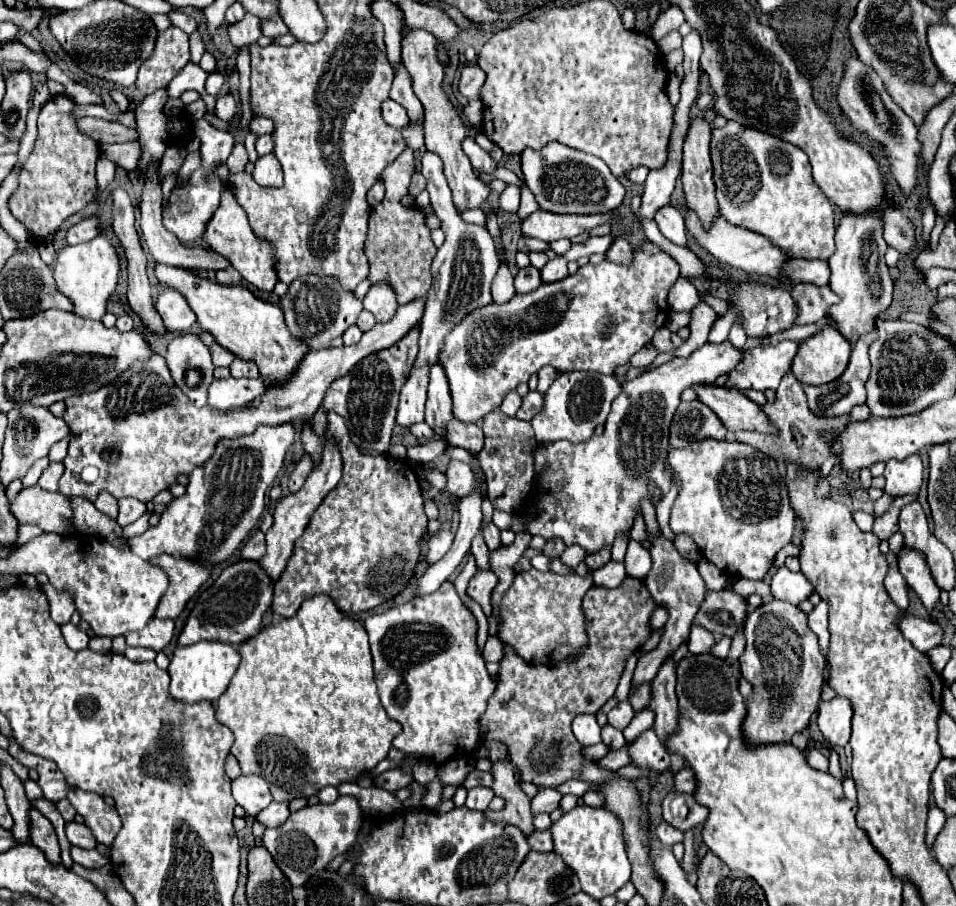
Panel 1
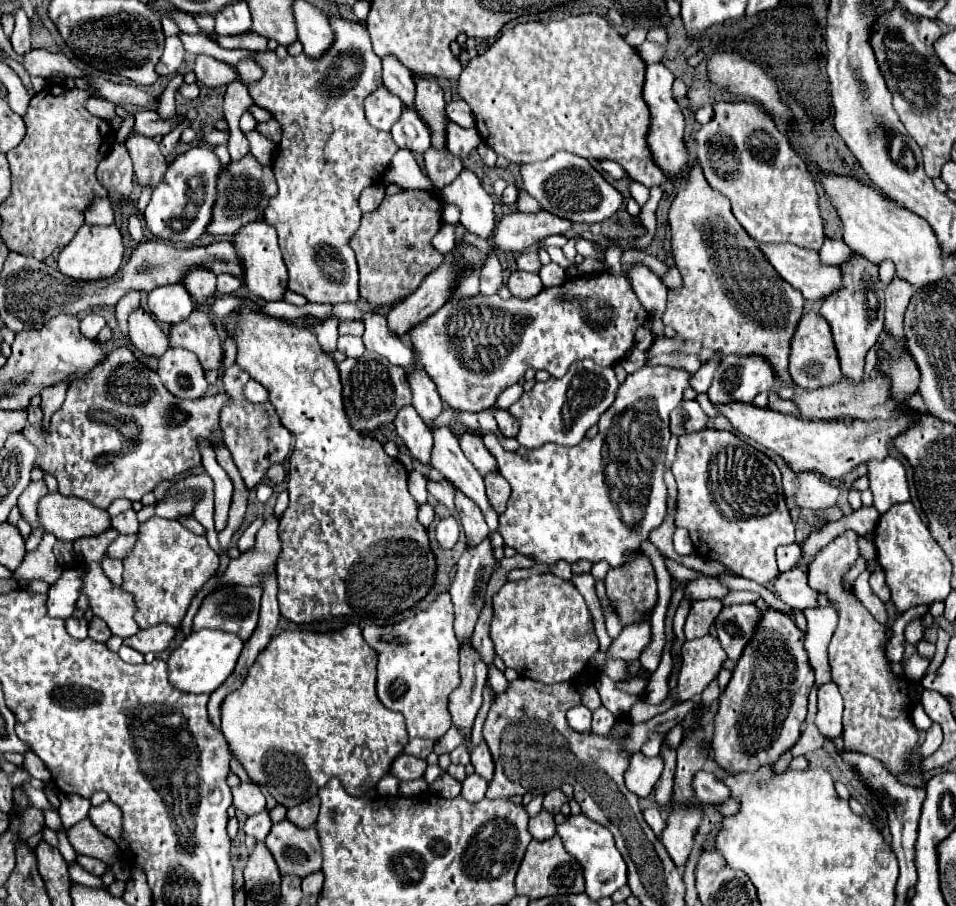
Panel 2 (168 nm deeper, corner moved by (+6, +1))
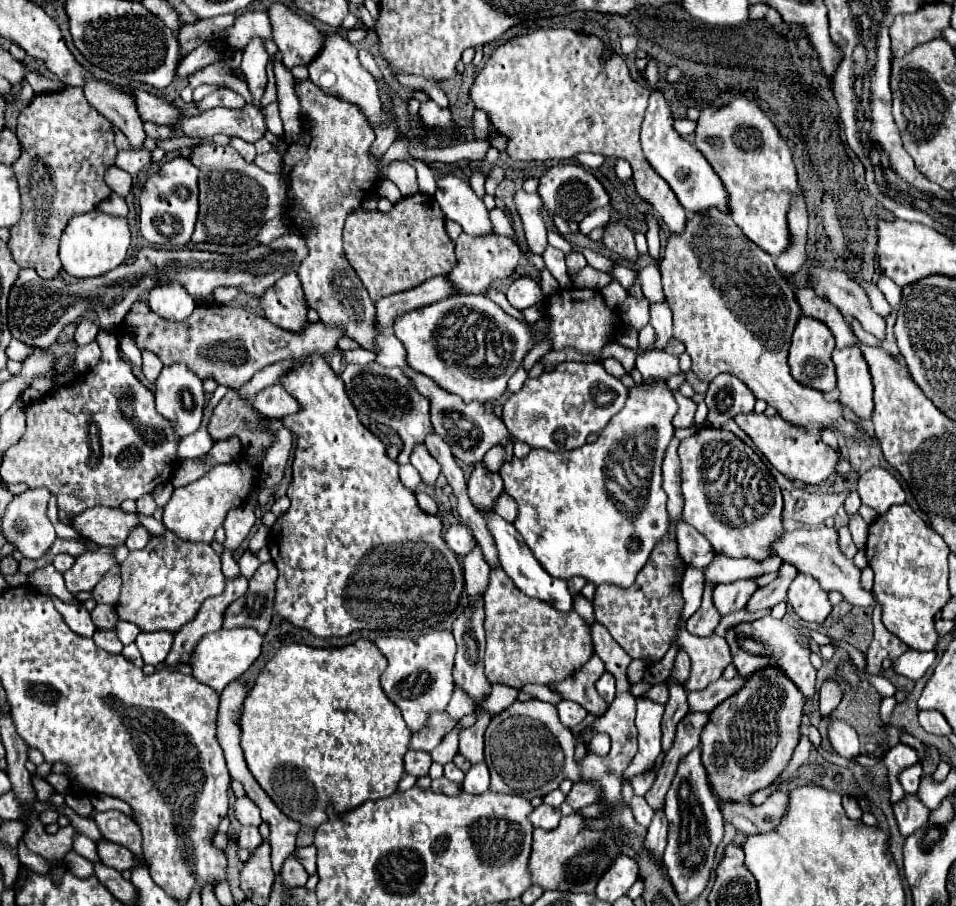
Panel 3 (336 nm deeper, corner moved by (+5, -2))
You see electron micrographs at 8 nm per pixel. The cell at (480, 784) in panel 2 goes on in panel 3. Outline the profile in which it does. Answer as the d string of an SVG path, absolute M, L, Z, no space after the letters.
M476 764L470 768L470 772L464 778L464 792L468 794L484 794L490 784L490 774L486 764Z

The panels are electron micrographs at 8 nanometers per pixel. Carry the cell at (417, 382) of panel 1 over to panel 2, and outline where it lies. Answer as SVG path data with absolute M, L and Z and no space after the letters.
M409 405L403 407L395 419L395 429L399 433L399 437L405 441L407 449L411 451L411 455L423 463L423 465L431 465L431 447L433 447L433 435L431 431L427 431L425 423L421 421L421 417L417 415L417 411Z

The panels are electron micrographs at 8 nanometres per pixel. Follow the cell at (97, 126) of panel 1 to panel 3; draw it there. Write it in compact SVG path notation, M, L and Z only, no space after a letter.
M246 104L244 108L212 108L198 116L180 116L174 126L158 126L154 122L144 122L144 130L146 130L146 136L152 140L168 140L178 136L200 136L200 138L212 140L214 134L226 134L226 136L240 136L246 142L256 142L258 138L264 136L266 124L264 124L262 110L252 104Z

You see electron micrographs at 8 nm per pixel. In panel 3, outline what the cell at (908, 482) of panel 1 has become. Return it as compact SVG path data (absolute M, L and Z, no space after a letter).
M874 466L860 476L858 494L862 504L872 506L878 514L886 514L890 506L906 502L900 482L882 466Z

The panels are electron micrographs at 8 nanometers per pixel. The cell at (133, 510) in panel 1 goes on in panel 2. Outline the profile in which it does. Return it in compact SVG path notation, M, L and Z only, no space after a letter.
M133 509L119 513L117 517L113 517L113 529L119 531L121 535L135 535L139 531L137 513Z

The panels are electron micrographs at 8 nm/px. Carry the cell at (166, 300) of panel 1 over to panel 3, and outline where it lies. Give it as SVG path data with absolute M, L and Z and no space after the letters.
M178 282L160 284L150 292L148 306L154 314L170 322L186 320L194 310L192 296Z

